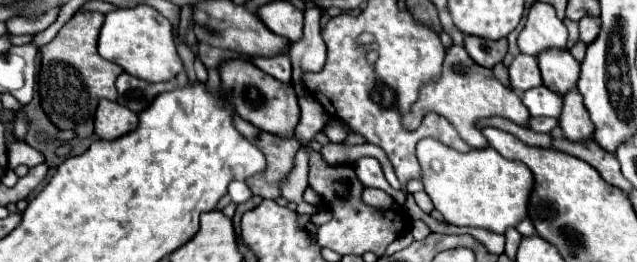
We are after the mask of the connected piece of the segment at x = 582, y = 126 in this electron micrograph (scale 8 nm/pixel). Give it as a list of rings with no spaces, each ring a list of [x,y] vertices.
[[[570,91],[564,97],[564,107],[558,117],[564,137],[574,143],[592,141],[594,139],[594,123],[588,117],[588,111],[580,99],[578,91]]]

